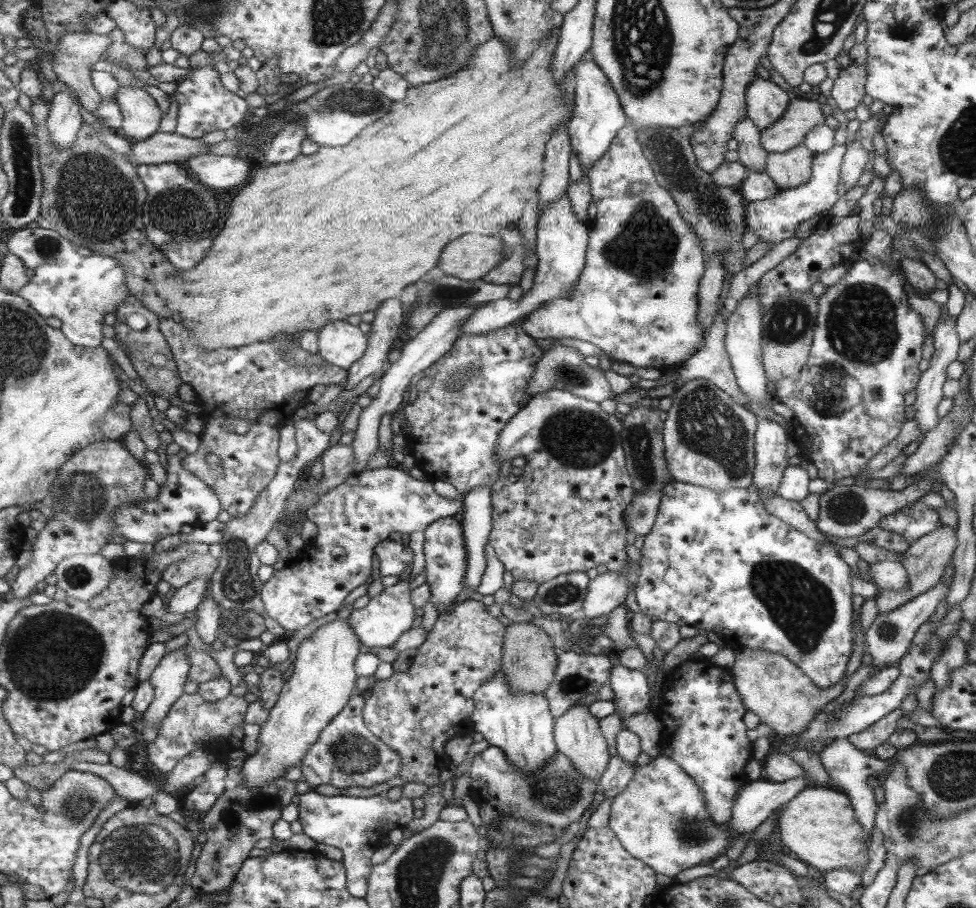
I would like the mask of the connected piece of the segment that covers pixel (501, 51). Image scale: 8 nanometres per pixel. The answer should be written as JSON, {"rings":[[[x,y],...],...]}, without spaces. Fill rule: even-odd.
{"rings":[[[554,28],[535,52],[523,60],[521,66],[517,66],[509,62],[508,44],[502,38],[493,36],[471,50],[469,62],[465,64],[463,70],[453,71],[443,79],[420,84],[419,87],[409,86],[404,98],[392,103],[383,118],[365,127],[356,136],[357,140],[351,140],[349,144],[339,147],[320,146],[309,157],[299,153],[297,159],[289,163],[256,164],[249,185],[229,202],[223,230],[213,239],[213,250],[209,251],[207,258],[203,258],[203,262],[195,268],[180,269],[176,274],[160,274],[156,278],[157,294],[161,300],[165,300],[169,310],[182,316],[181,324],[192,332],[198,345],[210,351],[223,347],[236,349],[281,337],[295,338],[301,330],[318,331],[329,322],[344,321],[347,316],[374,311],[388,299],[387,290],[389,290],[389,296],[397,297],[401,288],[405,288],[407,284],[413,284],[417,278],[421,278],[421,274],[431,270],[437,264],[439,260],[437,256],[441,254],[443,246],[449,240],[452,242],[455,238],[460,238],[461,234],[468,235],[471,232],[475,235],[499,237],[501,231],[509,228],[511,224],[516,224],[528,196],[540,187],[540,179],[544,177],[544,168],[541,168],[541,164],[543,164],[545,144],[561,122],[568,122],[575,106],[576,72],[573,67],[569,74],[565,73],[561,80],[555,82],[555,86],[551,86],[549,66],[551,66],[559,38],[558,28]]]}

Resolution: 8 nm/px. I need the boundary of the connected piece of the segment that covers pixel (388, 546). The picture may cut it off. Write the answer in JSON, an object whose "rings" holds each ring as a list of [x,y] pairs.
{"rings":[[[389,538],[378,541],[371,552],[375,556],[380,576],[398,576],[411,564],[411,549]]]}

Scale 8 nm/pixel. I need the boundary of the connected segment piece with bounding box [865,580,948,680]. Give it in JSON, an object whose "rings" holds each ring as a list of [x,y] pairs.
{"rings":[[[939,580],[936,586],[931,587],[928,591],[922,592],[915,598],[912,598],[907,603],[903,603],[900,607],[895,608],[891,612],[877,615],[871,626],[865,631],[865,642],[867,644],[866,652],[872,658],[871,666],[874,671],[867,678],[873,679],[875,674],[882,668],[895,666],[912,645],[913,636],[916,635],[916,630],[923,625],[935,612],[935,606],[944,600],[948,588],[943,581]]]}

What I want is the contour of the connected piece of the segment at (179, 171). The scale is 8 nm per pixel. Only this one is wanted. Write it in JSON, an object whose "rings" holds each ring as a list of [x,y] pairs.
{"rings":[[[175,162],[145,164],[138,166],[137,171],[148,189],[144,224],[153,246],[161,249],[167,243],[209,239],[215,234],[221,218],[221,200],[217,200],[210,188],[191,178],[191,174]]]}

